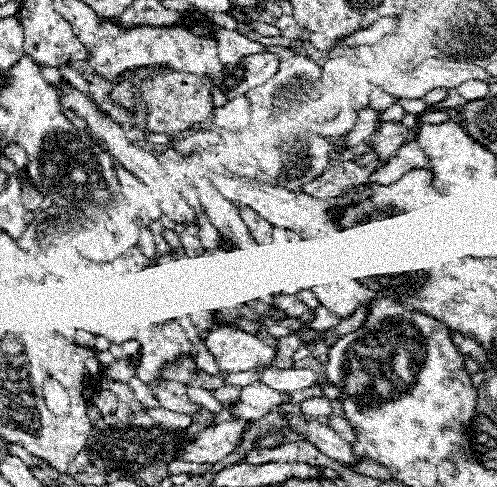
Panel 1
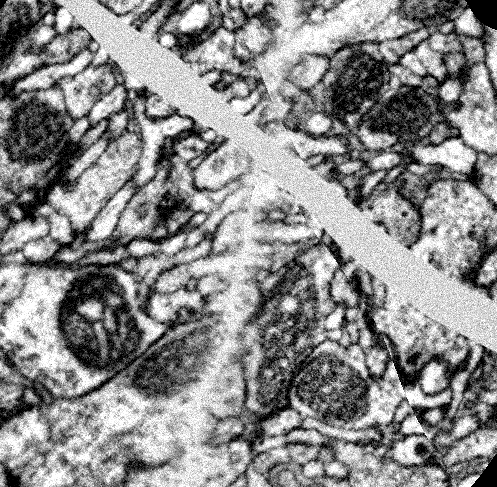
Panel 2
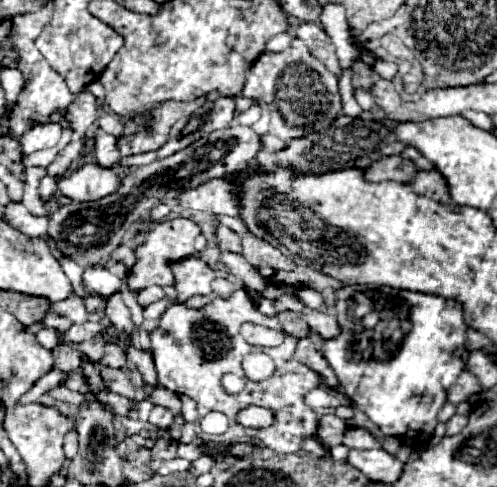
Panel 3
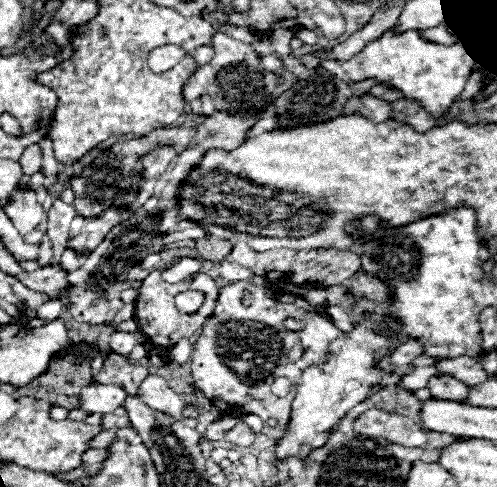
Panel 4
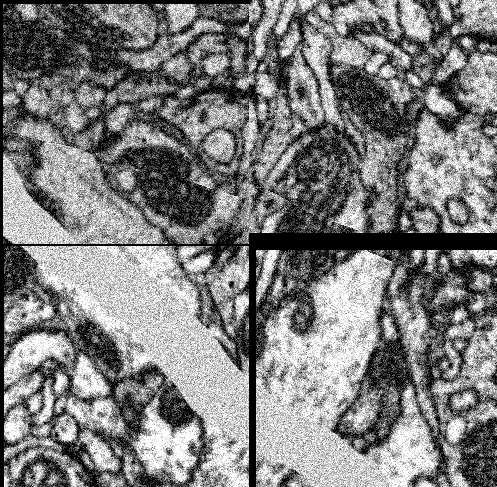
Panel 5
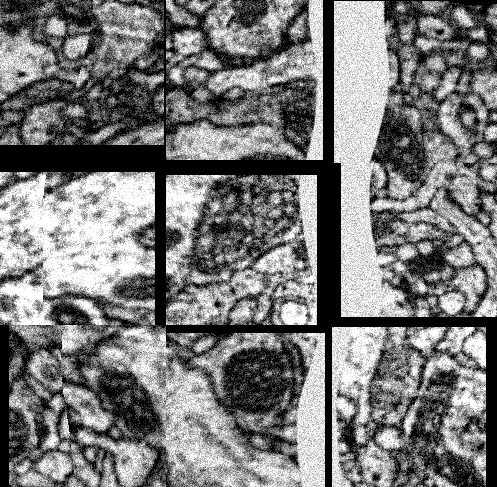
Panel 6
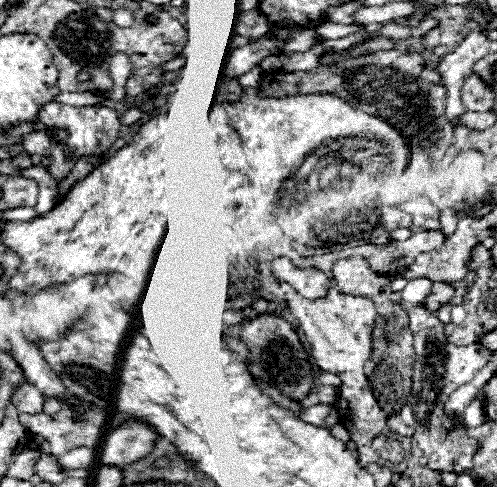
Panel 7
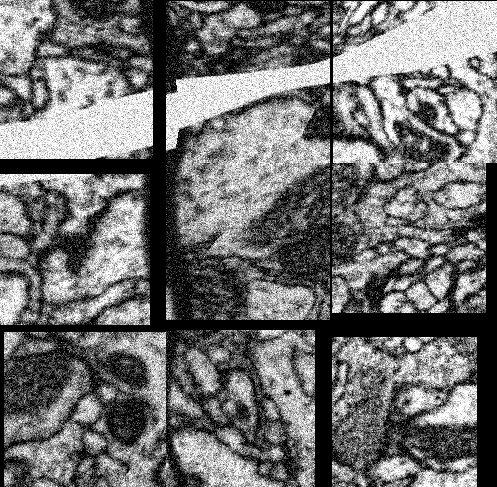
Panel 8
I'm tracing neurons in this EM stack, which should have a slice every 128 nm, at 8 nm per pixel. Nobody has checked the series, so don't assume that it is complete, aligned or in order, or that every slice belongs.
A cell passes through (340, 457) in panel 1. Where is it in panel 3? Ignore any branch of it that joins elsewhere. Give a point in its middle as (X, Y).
(380, 467)

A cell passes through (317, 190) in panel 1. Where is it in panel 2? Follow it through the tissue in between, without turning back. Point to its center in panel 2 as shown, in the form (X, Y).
(224, 401)

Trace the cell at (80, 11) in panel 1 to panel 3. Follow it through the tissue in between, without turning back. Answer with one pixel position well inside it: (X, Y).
(204, 40)

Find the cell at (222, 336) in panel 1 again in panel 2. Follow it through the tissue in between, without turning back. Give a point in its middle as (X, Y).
(225, 162)

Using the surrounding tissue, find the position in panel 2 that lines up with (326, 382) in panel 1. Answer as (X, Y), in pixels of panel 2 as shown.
(107, 254)

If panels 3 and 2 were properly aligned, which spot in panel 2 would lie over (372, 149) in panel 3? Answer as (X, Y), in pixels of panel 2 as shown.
(253, 414)

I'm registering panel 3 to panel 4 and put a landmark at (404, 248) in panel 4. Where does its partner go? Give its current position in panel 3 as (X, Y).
(391, 307)

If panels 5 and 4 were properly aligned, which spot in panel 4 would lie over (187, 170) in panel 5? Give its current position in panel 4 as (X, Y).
(229, 328)

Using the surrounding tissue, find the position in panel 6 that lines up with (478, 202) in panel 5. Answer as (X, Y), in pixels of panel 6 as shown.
(229, 32)

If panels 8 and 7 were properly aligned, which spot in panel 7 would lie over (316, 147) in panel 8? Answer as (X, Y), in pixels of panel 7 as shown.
(366, 107)

